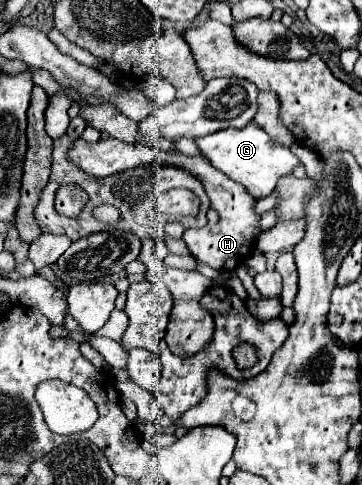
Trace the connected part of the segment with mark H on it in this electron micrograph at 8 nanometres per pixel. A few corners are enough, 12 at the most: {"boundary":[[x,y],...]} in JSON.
{"boundary":[[166,154],[204,184],[220,222],[186,228],[190,254],[236,270],[260,234],[256,200],[206,158]]}

